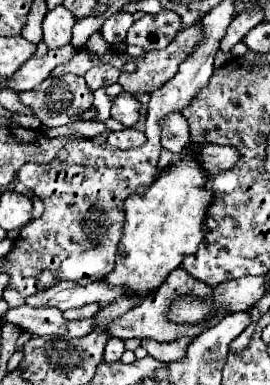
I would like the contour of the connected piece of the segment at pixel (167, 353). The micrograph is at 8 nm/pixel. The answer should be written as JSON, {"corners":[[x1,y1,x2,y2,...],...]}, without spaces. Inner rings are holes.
{"corners":[[183,338,183,340,173,340,173,342,155,342,155,340,141,340,141,346,149,352,149,356,171,364,181,360,187,354,187,344,191,340]]}

